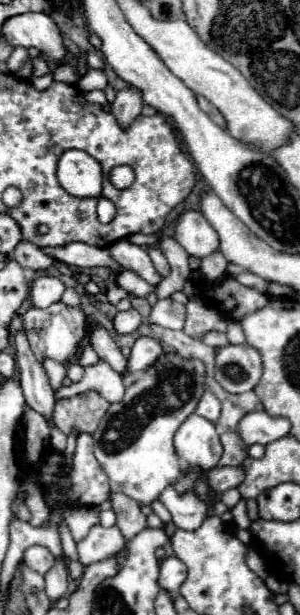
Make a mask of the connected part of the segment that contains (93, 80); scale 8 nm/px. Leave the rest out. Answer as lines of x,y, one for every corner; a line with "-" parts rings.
90,69
76,85
80,91
88,93
88,91
94,91
94,89
104,89
106,87
106,75
102,71
94,71

